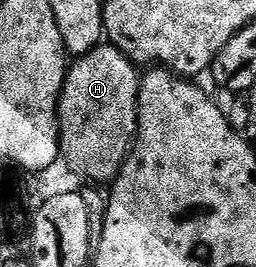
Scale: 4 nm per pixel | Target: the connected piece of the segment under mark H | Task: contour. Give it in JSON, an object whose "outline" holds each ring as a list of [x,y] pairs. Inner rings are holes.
{"outline":[[[109,43],[83,52],[78,62],[71,64],[66,71],[66,82],[58,100],[58,143],[60,157],[67,161],[90,183],[113,182],[122,165],[130,155],[130,150],[138,136],[138,86],[140,73],[135,62]]]}

